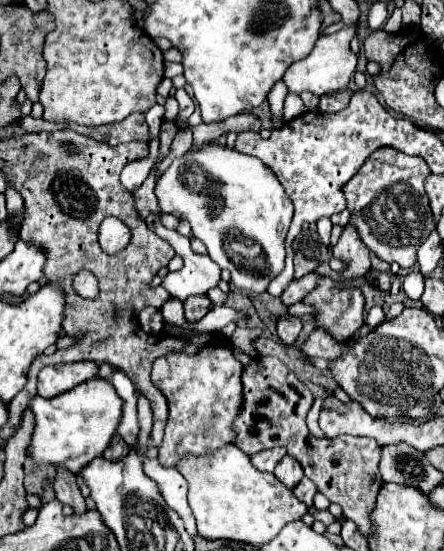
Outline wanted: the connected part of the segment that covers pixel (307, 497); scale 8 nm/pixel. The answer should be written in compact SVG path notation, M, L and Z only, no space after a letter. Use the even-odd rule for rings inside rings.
M302 479L294 489L294 495L302 501L302 503L306 503L308 507L312 507L312 501L314 501L314 495L316 495L316 487L314 487L314 483L310 481L310 479Z

